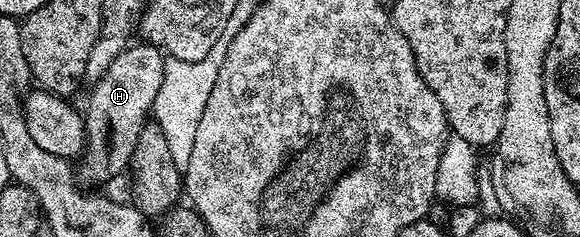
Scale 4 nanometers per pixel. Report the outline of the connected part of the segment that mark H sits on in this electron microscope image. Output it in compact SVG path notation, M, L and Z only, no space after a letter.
M146 41L137 43L117 53L113 65L105 69L101 78L94 80L92 87L95 88L87 99L87 111L85 107L83 115L83 124L87 130L87 145L77 167L78 178L84 184L104 185L111 177L126 172L137 149L141 129L149 122L165 74L165 55L160 48L151 43Z

